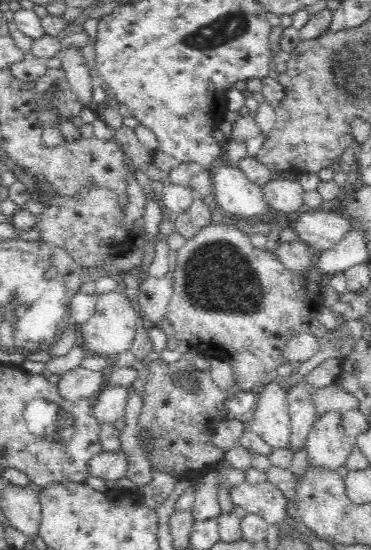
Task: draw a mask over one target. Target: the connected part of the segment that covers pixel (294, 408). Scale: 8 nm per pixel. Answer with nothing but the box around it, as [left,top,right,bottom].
[287,382,315,455]

